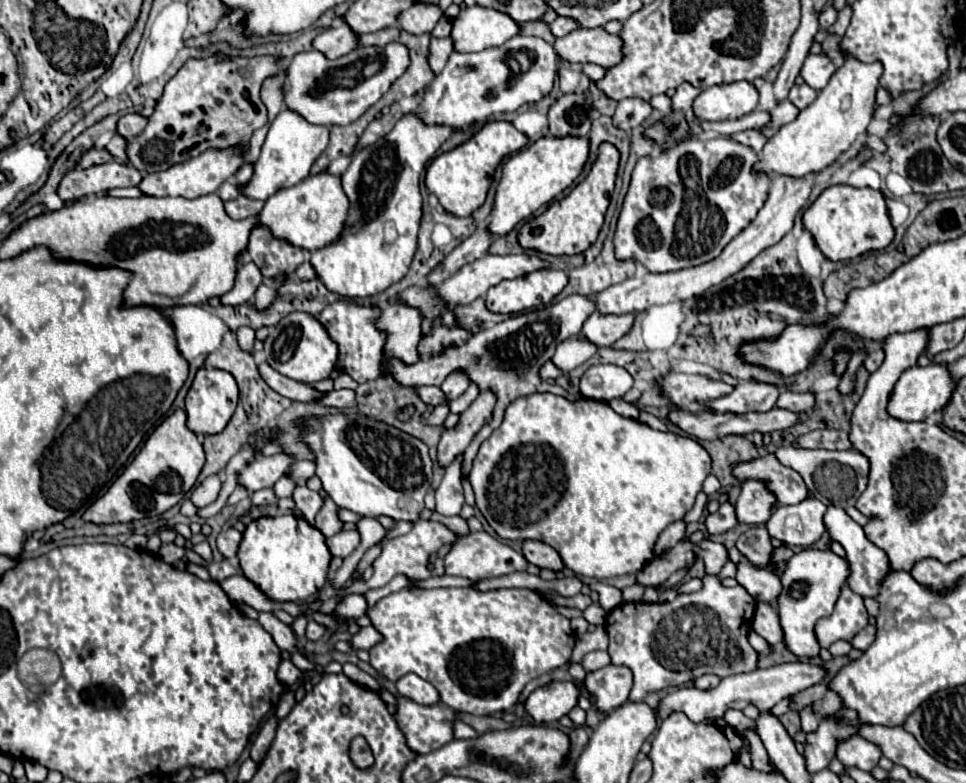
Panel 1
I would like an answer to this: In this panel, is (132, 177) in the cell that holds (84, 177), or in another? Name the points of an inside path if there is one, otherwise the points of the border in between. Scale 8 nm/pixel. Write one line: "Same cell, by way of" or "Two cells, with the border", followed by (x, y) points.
Same cell, by way of (88, 181), (122, 178), (132, 171)

